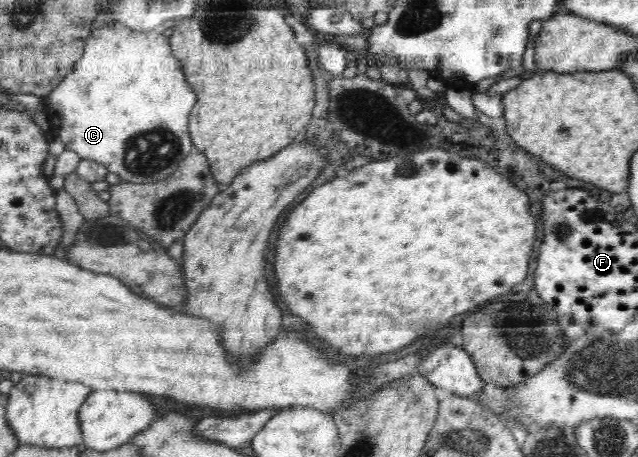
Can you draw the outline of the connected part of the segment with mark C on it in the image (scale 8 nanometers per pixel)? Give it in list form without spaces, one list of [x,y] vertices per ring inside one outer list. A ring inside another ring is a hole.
[[[111,22],[111,24],[92,30],[87,37],[80,59],[75,61],[70,72],[46,96],[45,113],[49,117],[49,122],[51,122],[53,135],[61,138],[61,142],[65,145],[64,150],[72,150],[79,153],[81,159],[90,159],[105,165],[108,172],[113,172],[113,174],[120,176],[121,181],[131,182],[133,184],[151,184],[154,181],[165,180],[165,178],[179,168],[183,160],[191,152],[194,152],[194,145],[188,131],[188,124],[189,114],[191,114],[191,108],[195,106],[197,96],[191,90],[191,86],[185,82],[181,68],[182,61],[174,56],[168,38],[163,35],[161,28],[141,31],[139,29],[131,29],[126,24],[122,24],[122,22]]]

